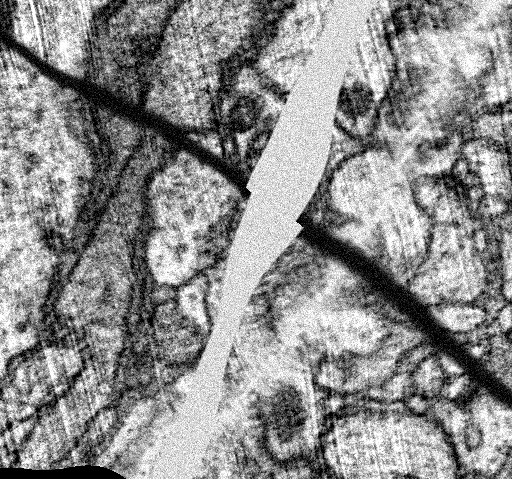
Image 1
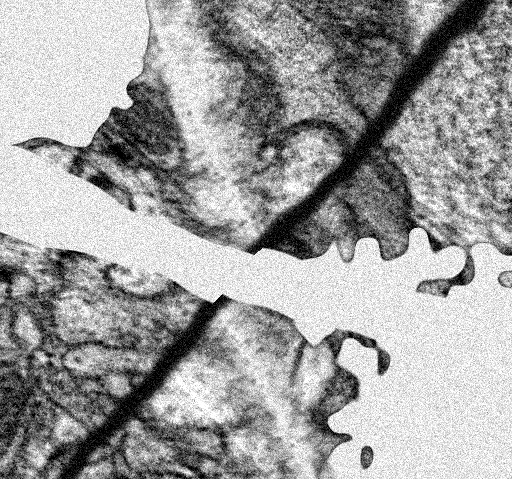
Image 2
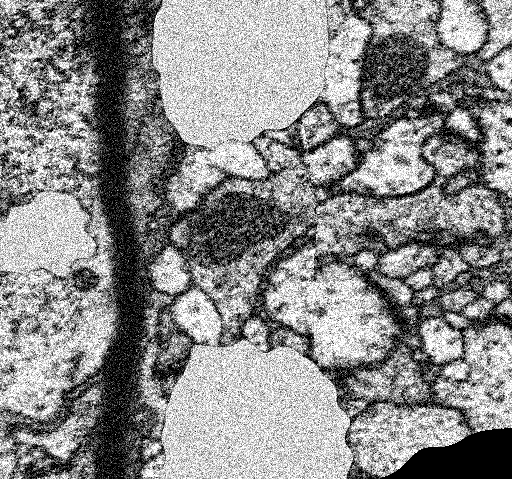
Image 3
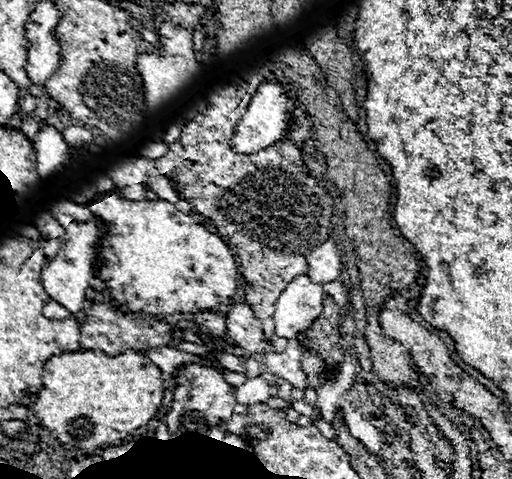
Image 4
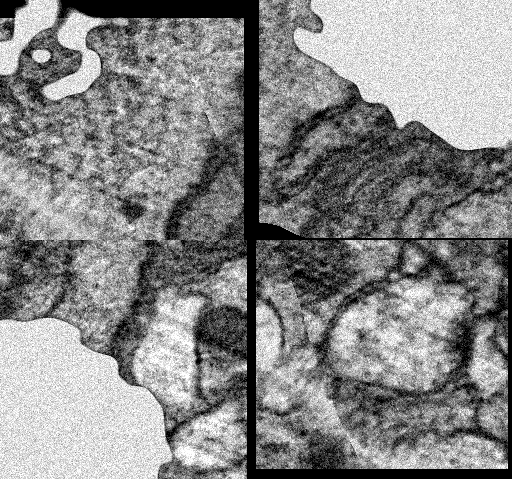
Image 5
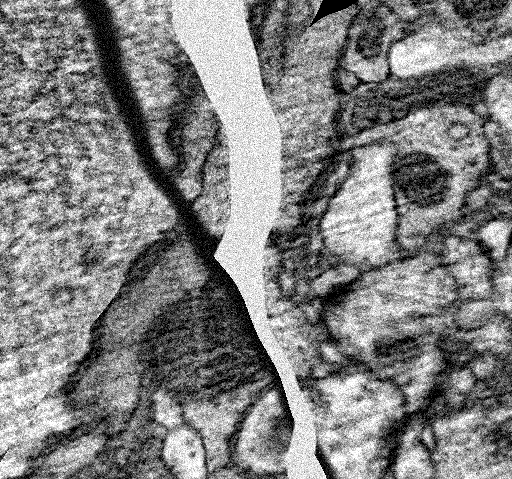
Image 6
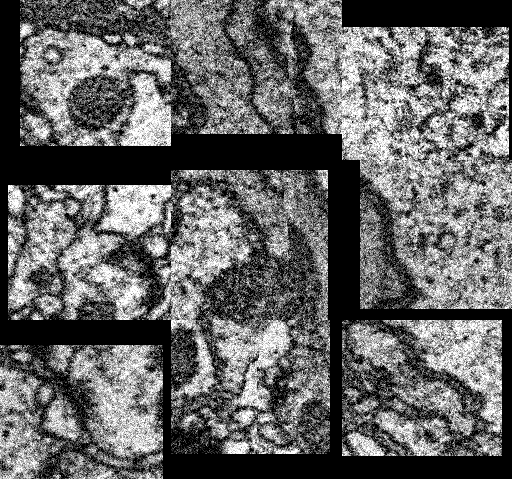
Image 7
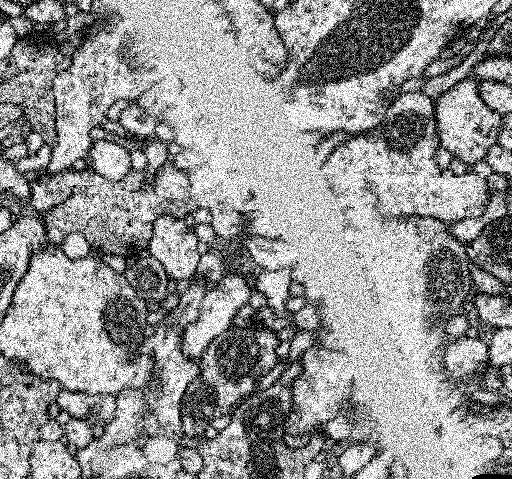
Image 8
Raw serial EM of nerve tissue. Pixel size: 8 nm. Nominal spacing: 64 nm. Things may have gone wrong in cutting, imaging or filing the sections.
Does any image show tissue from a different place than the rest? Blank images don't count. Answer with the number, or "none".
8

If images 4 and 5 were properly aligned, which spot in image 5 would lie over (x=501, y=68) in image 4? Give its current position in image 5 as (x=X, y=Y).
(x=73, y=100)

